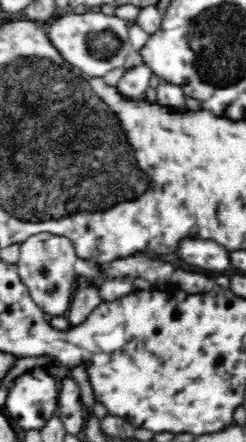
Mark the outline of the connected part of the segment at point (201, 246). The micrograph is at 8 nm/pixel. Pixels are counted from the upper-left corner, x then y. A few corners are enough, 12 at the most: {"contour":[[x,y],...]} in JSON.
{"contour":[[185,238],[180,261],[210,271],[230,269],[228,251]]}

